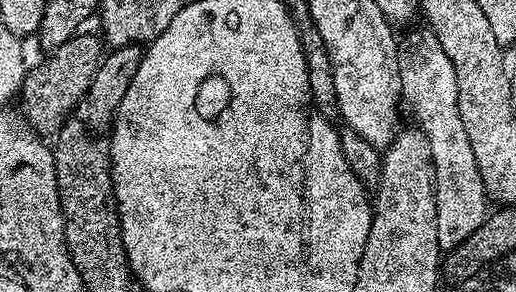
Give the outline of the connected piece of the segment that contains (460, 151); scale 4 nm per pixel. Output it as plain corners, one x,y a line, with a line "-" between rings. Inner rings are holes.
428,26
421,27
411,27
409,29
411,32
398,40
400,86
405,107
410,107
415,120
413,123
418,131
424,134
430,147
430,161
434,167
434,193
436,194
436,238
439,249
449,250
460,246
486,220
488,197
484,182
480,178
480,170
476,166
476,154
472,154
472,142
468,142
468,130
464,130
464,122
460,122
456,66
452,66
448,54
444,54
444,46
440,46
440,38
436,38
436,34

